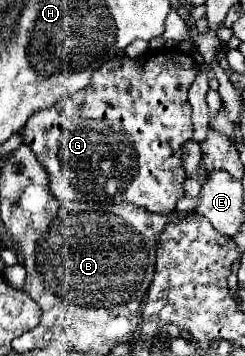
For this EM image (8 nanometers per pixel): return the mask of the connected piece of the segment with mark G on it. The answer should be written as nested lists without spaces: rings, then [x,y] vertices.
[[[155,50],[155,52],[145,52],[141,58],[127,58],[127,56],[113,56],[109,62],[105,62],[103,66],[99,66],[93,76],[89,86],[85,86],[83,90],[79,90],[77,94],[63,98],[61,102],[53,104],[51,108],[45,108],[41,112],[35,112],[25,128],[23,128],[23,136],[25,136],[25,144],[35,152],[37,160],[41,162],[41,166],[47,170],[49,174],[49,188],[53,192],[53,196],[57,196],[61,202],[99,202],[99,204],[115,204],[115,202],[131,202],[135,206],[141,206],[149,212],[161,212],[161,214],[169,214],[175,210],[177,200],[183,196],[183,182],[185,182],[185,170],[181,166],[181,146],[193,136],[193,124],[191,124],[191,106],[187,102],[187,88],[191,86],[191,82],[197,76],[197,64],[193,62],[191,54],[183,52],[183,50]]]

